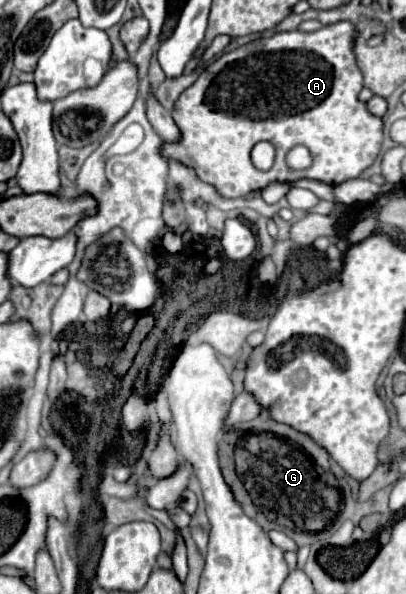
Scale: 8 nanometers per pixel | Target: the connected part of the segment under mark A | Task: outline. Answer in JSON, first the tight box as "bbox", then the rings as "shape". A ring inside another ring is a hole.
{"bbox":[163,21,383,199],"shape":[[[349,21],[325,25],[317,31],[281,31],[269,39],[251,41],[231,53],[223,53],[211,65],[207,65],[197,81],[185,89],[171,111],[175,125],[181,131],[181,139],[163,141],[165,157],[183,163],[193,169],[203,183],[209,183],[225,199],[245,197],[253,191],[265,189],[269,183],[293,183],[297,179],[317,179],[329,185],[343,183],[359,177],[379,155],[383,141],[383,123],[371,115],[357,99],[363,89],[363,77],[357,69],[353,55],[355,27]],[[257,141],[271,141],[277,155],[269,171],[259,171],[249,159],[249,151]],[[297,145],[305,145],[313,157],[311,167],[295,171],[289,167],[287,177],[287,151]]]}

